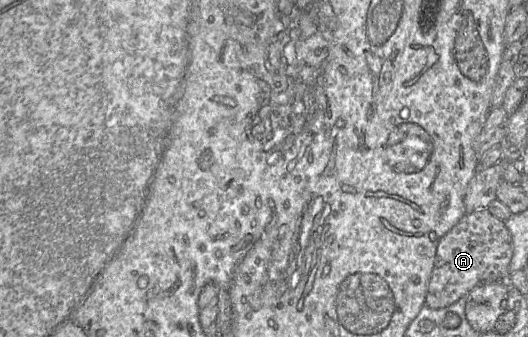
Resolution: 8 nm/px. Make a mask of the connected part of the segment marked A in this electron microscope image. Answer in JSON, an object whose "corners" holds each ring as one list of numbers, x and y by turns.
{"corners":[[487,208,467,213,439,242,425,304,432,309,445,308,482,283,507,282,512,255,512,239,504,221,492,215]]}

